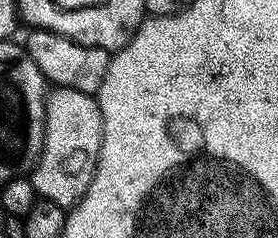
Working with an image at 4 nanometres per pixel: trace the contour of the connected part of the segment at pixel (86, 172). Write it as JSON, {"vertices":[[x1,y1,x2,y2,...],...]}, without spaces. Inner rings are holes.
{"vertices":[[54,88,46,100,46,135,42,154,32,171,32,181,39,199,72,208,88,192,98,167,98,157,102,147,102,113,95,95,76,92,72,88]]}

